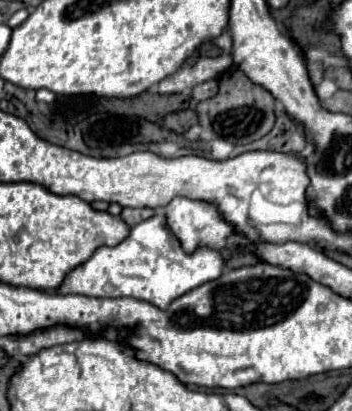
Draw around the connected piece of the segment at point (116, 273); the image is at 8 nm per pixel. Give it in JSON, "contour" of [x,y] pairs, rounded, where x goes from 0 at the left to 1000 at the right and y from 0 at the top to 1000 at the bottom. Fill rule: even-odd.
{"contour":[[[446,509],[435,528],[378,547],[355,586],[327,601],[281,601],[241,640],[202,655],[156,713],[224,713],[276,727],[372,723],[389,732],[418,732],[452,752],[474,752],[486,732],[526,718],[531,708],[628,674],[634,655],[639,635],[616,611],[565,601],[548,616],[526,616],[503,577],[491,577],[480,562],[463,513]]]}

